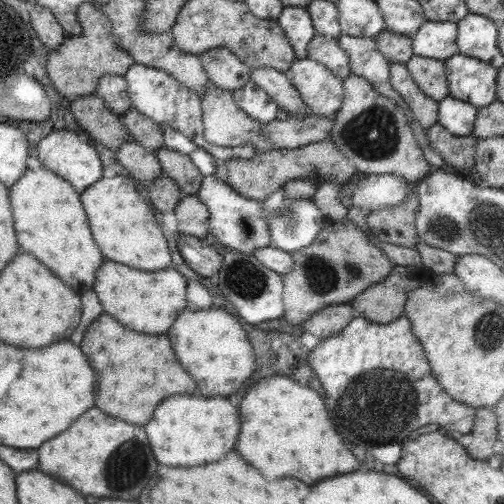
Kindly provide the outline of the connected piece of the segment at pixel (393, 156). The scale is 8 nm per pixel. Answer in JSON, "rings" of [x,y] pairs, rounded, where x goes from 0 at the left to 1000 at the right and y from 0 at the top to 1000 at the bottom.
{"rings":[[[694,147],[679,157],[679,173],[679,204],[665,224],[651,266],[673,302],[700,323],[708,341],[720,345],[782,345],[800,353],[813,367],[821,367],[843,351],[853,341],[853,329],[839,313],[839,304],[827,288],[819,260],[808,248],[800,218],[780,200],[752,188],[722,155]]]}

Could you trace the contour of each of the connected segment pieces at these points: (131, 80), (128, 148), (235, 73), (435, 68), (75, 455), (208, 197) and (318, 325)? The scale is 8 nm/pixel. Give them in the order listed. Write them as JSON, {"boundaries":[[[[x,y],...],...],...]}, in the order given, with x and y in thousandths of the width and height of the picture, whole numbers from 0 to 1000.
{"boundaries":[[[[266,123],[252,135],[242,153],[248,157],[252,190],[266,216],[272,216],[292,234],[304,236],[315,248],[327,246],[351,256],[367,274],[375,276],[387,290],[413,302],[433,321],[494,317],[494,313],[506,310],[504,294],[498,286],[433,292],[413,284],[405,276],[397,194],[383,187],[379,179],[371,179],[363,167],[343,159],[329,143]]],[[[256,278],[230,302],[230,321],[240,325],[264,353],[292,365],[321,347],[321,333],[306,302]]],[[[421,95],[393,109],[413,163],[446,181],[478,175],[494,157],[496,135],[456,99]]],[[[819,109],[802,129],[812,151],[843,192],[867,204],[889,192],[879,121]]],[[[192,810],[169,813],[169,821],[161,821],[149,837],[141,837],[141,845],[129,857],[113,861],[97,877],[85,877],[73,889],[73,901],[81,901],[77,933],[85,940],[97,940],[105,948],[125,948],[121,956],[137,956],[153,976],[181,980],[188,988],[236,988],[238,992],[272,996],[280,976],[296,960],[304,964],[304,956],[308,956],[304,944],[308,944],[312,921],[308,921],[304,901],[296,893],[296,881],[288,873],[284,849],[228,833],[228,829],[196,817]]],[[[423,345],[405,349],[387,385],[413,417],[413,474],[480,502],[498,502],[538,488],[530,444],[518,429],[518,401],[480,391],[454,365],[427,353]]],[[[653,603],[601,637],[601,655],[629,671],[653,671],[675,661],[702,629],[692,603]]]]}

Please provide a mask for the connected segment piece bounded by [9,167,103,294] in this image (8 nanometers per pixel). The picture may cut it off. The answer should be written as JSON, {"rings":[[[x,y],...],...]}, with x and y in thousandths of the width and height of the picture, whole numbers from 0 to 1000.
{"rings":[[[77,331],[52,337],[18,369],[18,385],[26,385],[26,433],[34,433],[34,478],[42,480],[42,492],[65,504],[147,579],[181,575],[188,536],[204,524],[204,508],[181,476],[171,425],[145,371],[107,341]]]}

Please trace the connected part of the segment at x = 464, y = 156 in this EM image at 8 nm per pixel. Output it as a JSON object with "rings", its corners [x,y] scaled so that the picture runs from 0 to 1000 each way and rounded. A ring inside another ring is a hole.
{"rings":[[[867,242],[845,256],[845,272],[851,290],[901,337],[940,329],[946,278],[935,266],[925,272],[899,270]]]}

